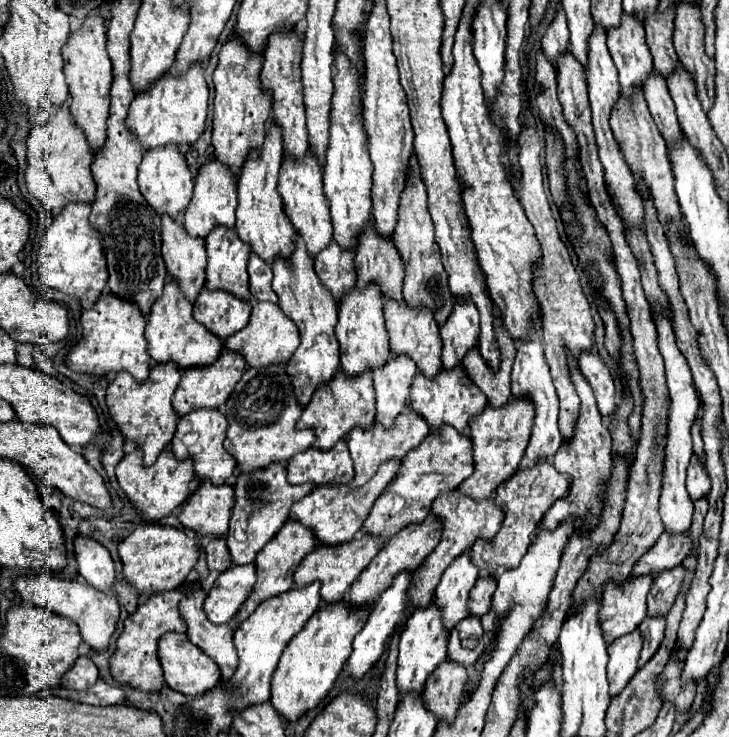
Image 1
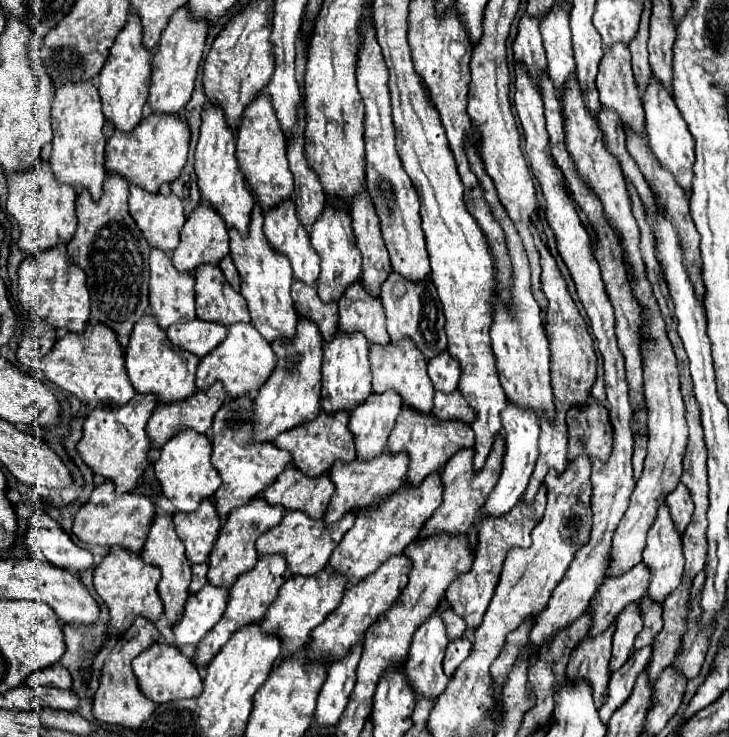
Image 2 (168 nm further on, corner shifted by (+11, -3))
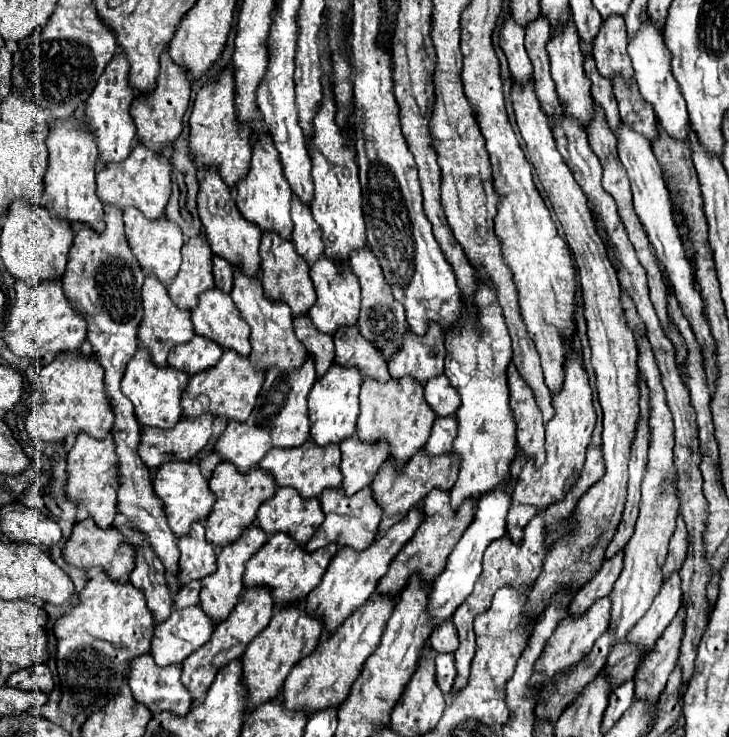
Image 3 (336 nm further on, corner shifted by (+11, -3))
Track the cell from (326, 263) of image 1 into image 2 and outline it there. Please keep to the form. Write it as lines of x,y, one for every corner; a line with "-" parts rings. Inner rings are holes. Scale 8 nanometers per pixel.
295,281
291,287
291,295
293,295
293,303
295,309
301,317
311,319
313,323
317,323
323,341
329,343
329,339
333,339
333,335
337,333
337,321
339,321
339,313
337,313
337,303
323,303
317,295
317,285
305,285
301,281

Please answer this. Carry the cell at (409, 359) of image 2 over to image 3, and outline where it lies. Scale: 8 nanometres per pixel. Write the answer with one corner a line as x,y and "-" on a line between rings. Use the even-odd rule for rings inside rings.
411,375
401,379
391,377
389,381
377,381
373,377
365,377
359,399
361,399
361,415
357,421
359,439
367,443
387,439
391,445
389,455
393,455
399,465
411,459
413,453
417,453
427,443
435,413
425,401
423,387
415,377

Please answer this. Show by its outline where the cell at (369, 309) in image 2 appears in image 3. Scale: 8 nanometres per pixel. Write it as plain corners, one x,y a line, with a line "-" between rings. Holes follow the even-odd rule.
349,325
349,327
339,327
335,333
335,361
345,363
349,367
361,367
365,375
373,375
375,379
389,379
389,369
387,361
383,359
383,353
369,343
361,335
359,325

